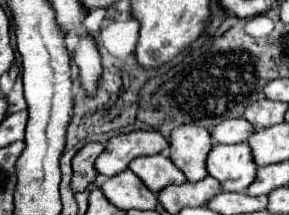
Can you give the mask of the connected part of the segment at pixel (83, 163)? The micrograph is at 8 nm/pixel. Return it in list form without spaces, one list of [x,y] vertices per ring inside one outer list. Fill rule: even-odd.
[[[90,142],[76,152],[76,156],[72,158],[72,172],[74,172],[72,182],[70,182],[72,192],[84,192],[94,182],[94,178],[96,178],[94,160],[98,158],[98,154],[102,150],[104,150],[104,144]]]

